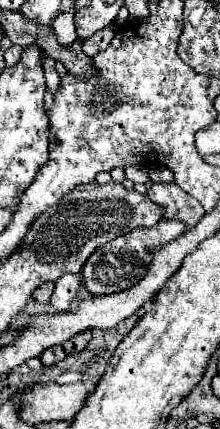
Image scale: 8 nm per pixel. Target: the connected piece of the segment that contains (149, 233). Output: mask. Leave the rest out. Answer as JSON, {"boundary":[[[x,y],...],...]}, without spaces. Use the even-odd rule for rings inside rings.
{"boundary":[[[165,219],[161,223],[157,223],[153,229],[147,227],[139,227],[133,233],[127,233],[123,237],[117,237],[109,243],[105,243],[103,247],[99,247],[85,263],[83,267],[83,279],[85,279],[85,287],[93,293],[93,295],[105,295],[105,293],[119,293],[129,289],[131,285],[135,285],[137,281],[141,281],[141,277],[147,273],[153,255],[171,239],[183,235],[187,231],[187,225],[183,225],[183,221],[175,221],[175,219]]]}

